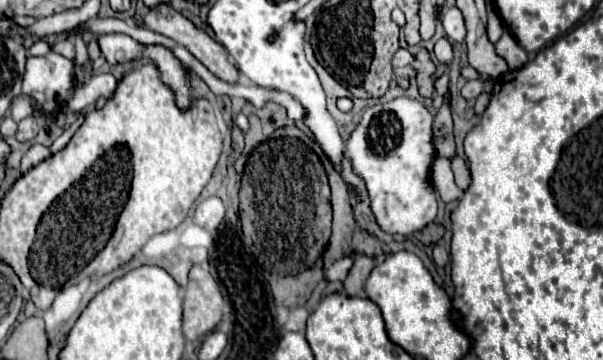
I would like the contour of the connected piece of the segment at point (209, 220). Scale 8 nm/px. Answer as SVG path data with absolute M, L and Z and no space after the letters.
M207 197L205 201L201 201L195 207L193 221L197 225L201 225L203 229L215 231L221 225L223 219L225 219L225 205L223 205L223 201L219 197Z

